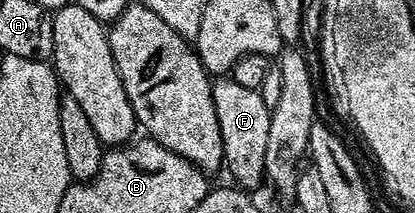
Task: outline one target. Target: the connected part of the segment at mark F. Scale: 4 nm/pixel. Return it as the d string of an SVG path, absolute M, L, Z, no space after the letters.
M226 75L213 82L214 90L212 99L216 103L216 119L220 123L220 135L224 147L224 169L230 172L230 177L235 186L243 191L254 191L258 184L263 184L266 176L264 167L264 150L268 148L268 123L270 122L271 109L266 106L261 92L252 87L244 87L236 83L233 76Z

